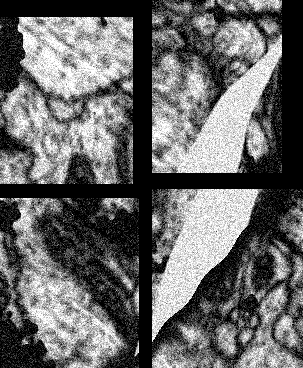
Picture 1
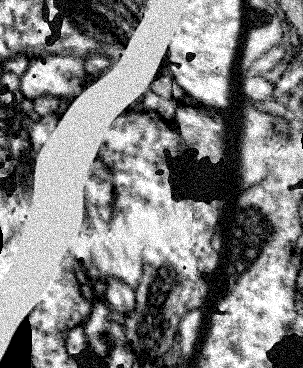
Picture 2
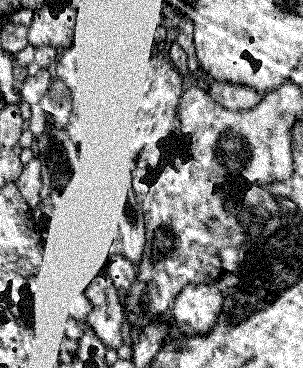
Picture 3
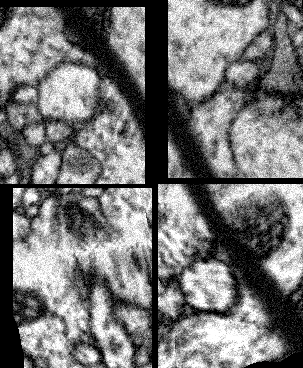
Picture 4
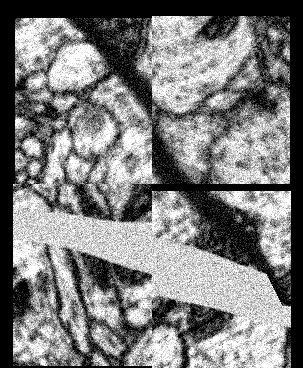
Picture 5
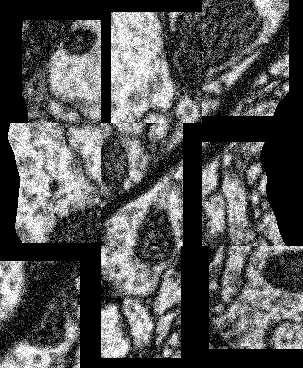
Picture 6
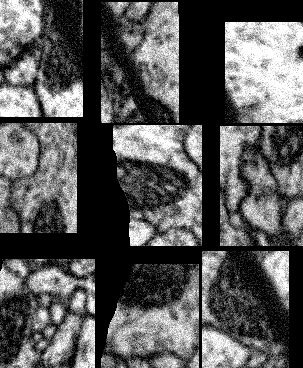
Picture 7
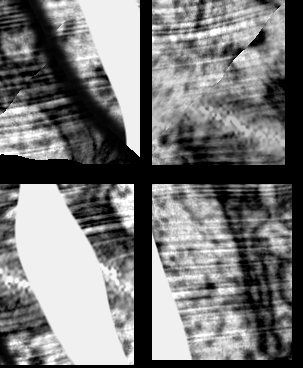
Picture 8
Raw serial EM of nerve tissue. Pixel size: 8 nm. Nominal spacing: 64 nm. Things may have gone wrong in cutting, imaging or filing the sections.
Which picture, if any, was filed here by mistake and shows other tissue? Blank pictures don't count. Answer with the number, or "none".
8

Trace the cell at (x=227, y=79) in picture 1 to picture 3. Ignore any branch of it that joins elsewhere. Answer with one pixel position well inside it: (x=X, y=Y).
(x=33, y=89)

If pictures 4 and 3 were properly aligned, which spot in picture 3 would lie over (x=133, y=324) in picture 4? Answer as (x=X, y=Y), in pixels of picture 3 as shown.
(x=126, y=290)

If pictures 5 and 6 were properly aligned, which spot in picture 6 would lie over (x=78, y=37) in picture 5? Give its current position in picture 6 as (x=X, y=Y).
(x=253, y=46)

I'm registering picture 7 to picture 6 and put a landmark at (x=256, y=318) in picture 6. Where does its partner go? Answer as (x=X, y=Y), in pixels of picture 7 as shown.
(x=197, y=230)

